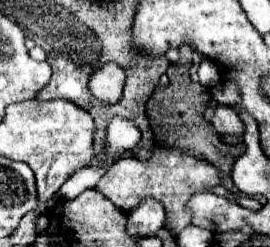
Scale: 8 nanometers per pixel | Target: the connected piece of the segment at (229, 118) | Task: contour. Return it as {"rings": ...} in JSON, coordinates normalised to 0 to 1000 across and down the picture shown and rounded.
{"rings":[[[804,429],[781,502],[811,543],[885,543],[907,526],[885,462],[848,429]]]}

